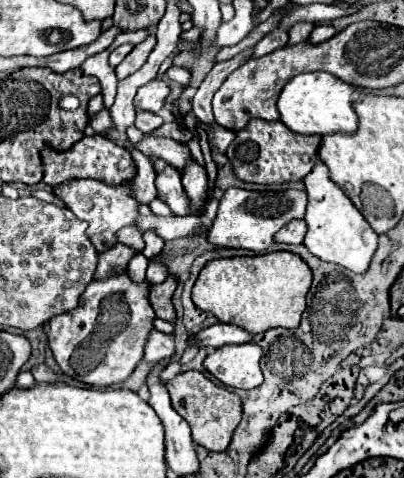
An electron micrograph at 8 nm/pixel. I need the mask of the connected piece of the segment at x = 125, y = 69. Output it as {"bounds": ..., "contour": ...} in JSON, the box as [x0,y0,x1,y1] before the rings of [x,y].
{"bounds":[115,33,155,79],"contour":[[[149,33],[149,35],[145,37],[145,41],[141,41],[139,45],[135,45],[133,51],[131,51],[131,53],[129,53],[129,55],[115,67],[117,77],[123,79],[123,77],[135,73],[135,71],[145,63],[145,59],[147,59],[147,55],[151,53],[153,47],[155,47],[155,35]]]}

